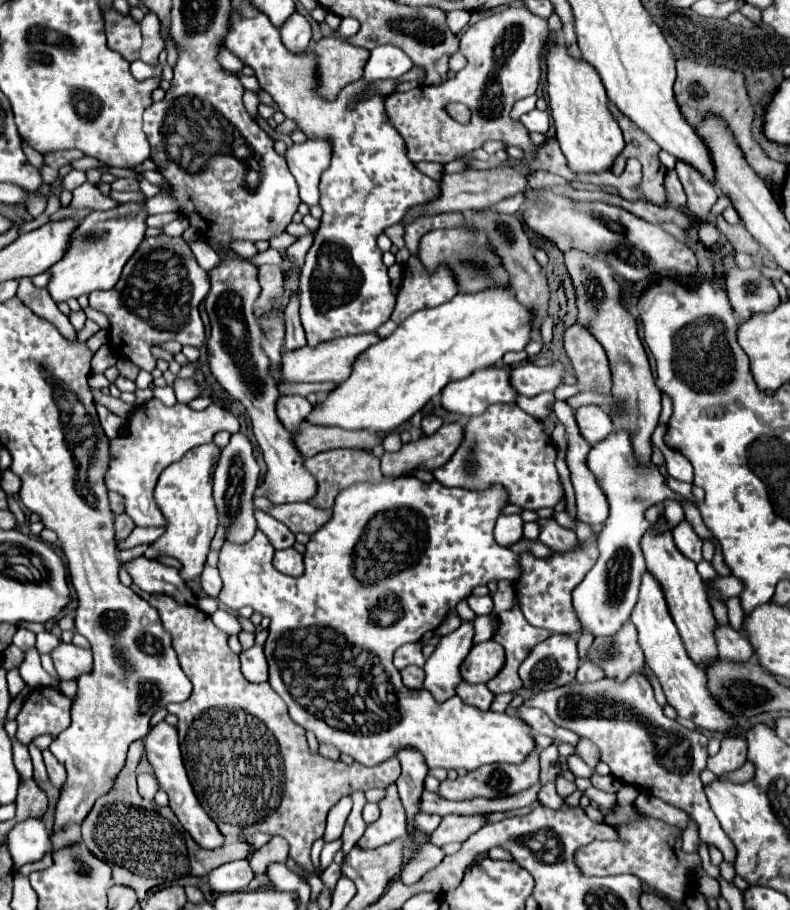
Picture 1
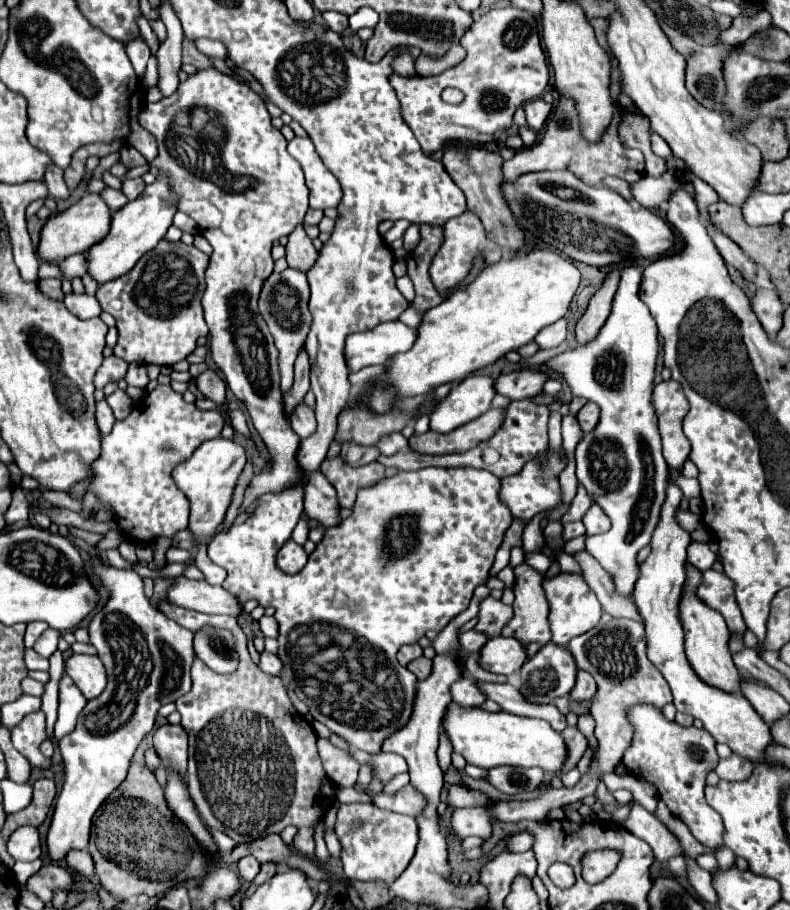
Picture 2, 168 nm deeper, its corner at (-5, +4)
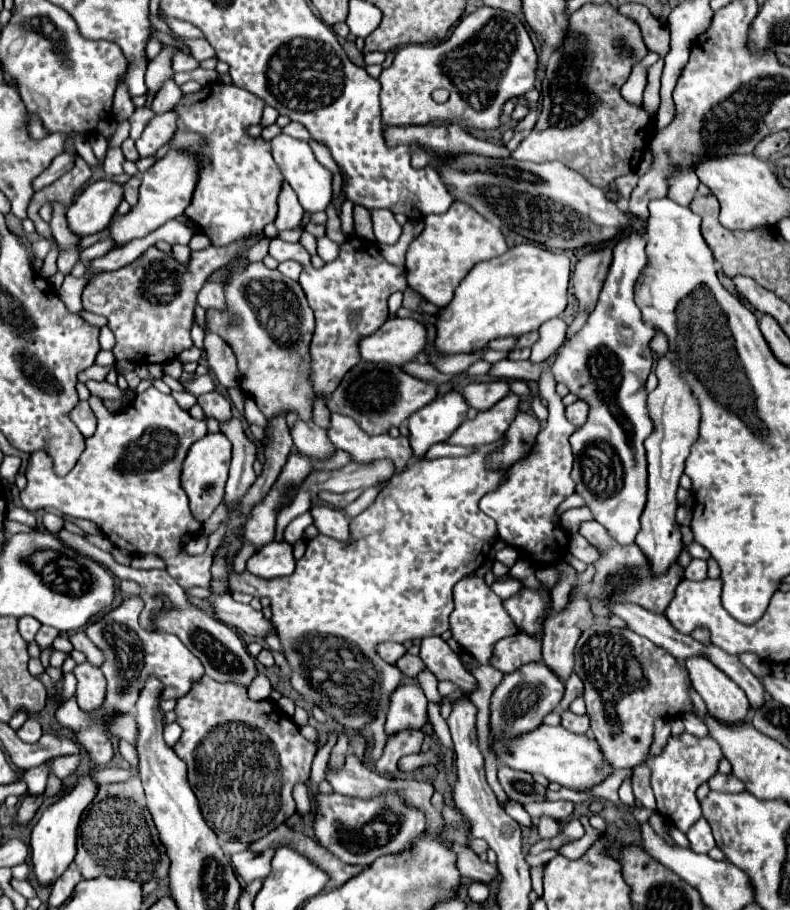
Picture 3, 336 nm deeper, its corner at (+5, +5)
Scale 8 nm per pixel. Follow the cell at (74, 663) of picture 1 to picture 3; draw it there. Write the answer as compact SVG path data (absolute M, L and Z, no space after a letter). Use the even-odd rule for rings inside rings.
M84 662L74 668L74 676L78 678L78 688L76 688L78 706L84 712L100 708L102 700L106 698L106 678L100 672L100 668Z

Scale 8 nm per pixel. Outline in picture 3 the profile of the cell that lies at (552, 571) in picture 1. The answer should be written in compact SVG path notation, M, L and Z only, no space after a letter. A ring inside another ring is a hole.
M582 594L576 596L564 612L550 616L544 624L542 662L564 682L574 672L574 644L580 636L580 620L592 620L590 604Z

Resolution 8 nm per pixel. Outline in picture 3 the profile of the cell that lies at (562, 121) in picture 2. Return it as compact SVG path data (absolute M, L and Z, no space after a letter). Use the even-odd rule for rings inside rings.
M584 4L580 10L576 10L574 14L570 14L568 16L568 32L564 36L564 42L552 52L552 56L548 60L548 66L546 66L546 76L542 80L542 112L540 112L540 118L534 124L534 128L530 130L530 134L522 140L522 144L512 152L512 158L516 158L516 160L528 160L528 162L554 162L554 160L558 160L558 162L566 164L568 168L574 168L576 172L582 172L582 176L586 176L586 180L590 180L590 184L594 184L598 188L606 188L610 182L614 182L614 176L624 176L624 156L640 156L642 154L642 148L648 146L648 138L654 136L654 118L650 116L650 112L644 110L642 104L630 104L630 102L626 102L620 96L620 88L628 80L630 68L636 62L640 62L646 54L648 54L648 48L646 48L646 44L642 40L642 34L640 34L638 24L634 20L630 20L628 16L622 16L614 6L610 6L610 4ZM622 44L630 50L630 56L628 58L622 56L622 48L620 48Z

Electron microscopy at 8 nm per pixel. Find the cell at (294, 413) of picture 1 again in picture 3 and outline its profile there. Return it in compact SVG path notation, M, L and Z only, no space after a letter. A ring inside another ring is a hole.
M298 420L296 426L290 430L290 434L294 438L296 450L300 450L300 454L304 456L310 456L316 460L328 460L336 452L336 448L330 444L326 436L326 430L316 426L312 420L310 422Z

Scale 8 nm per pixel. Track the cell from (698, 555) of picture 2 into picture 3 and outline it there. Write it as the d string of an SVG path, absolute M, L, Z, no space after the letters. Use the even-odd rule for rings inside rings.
M692 560L688 564L688 568L684 570L684 578L686 580L694 580L694 582L700 582L700 580L706 580L708 578L708 566L704 560Z

